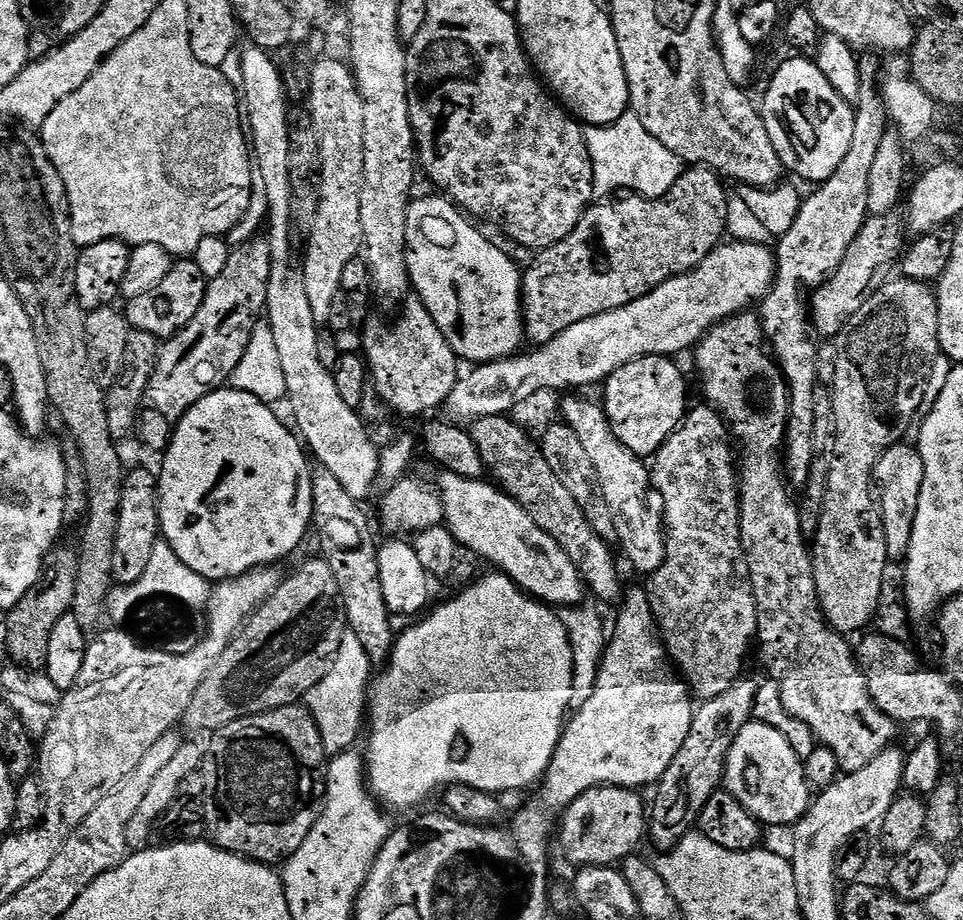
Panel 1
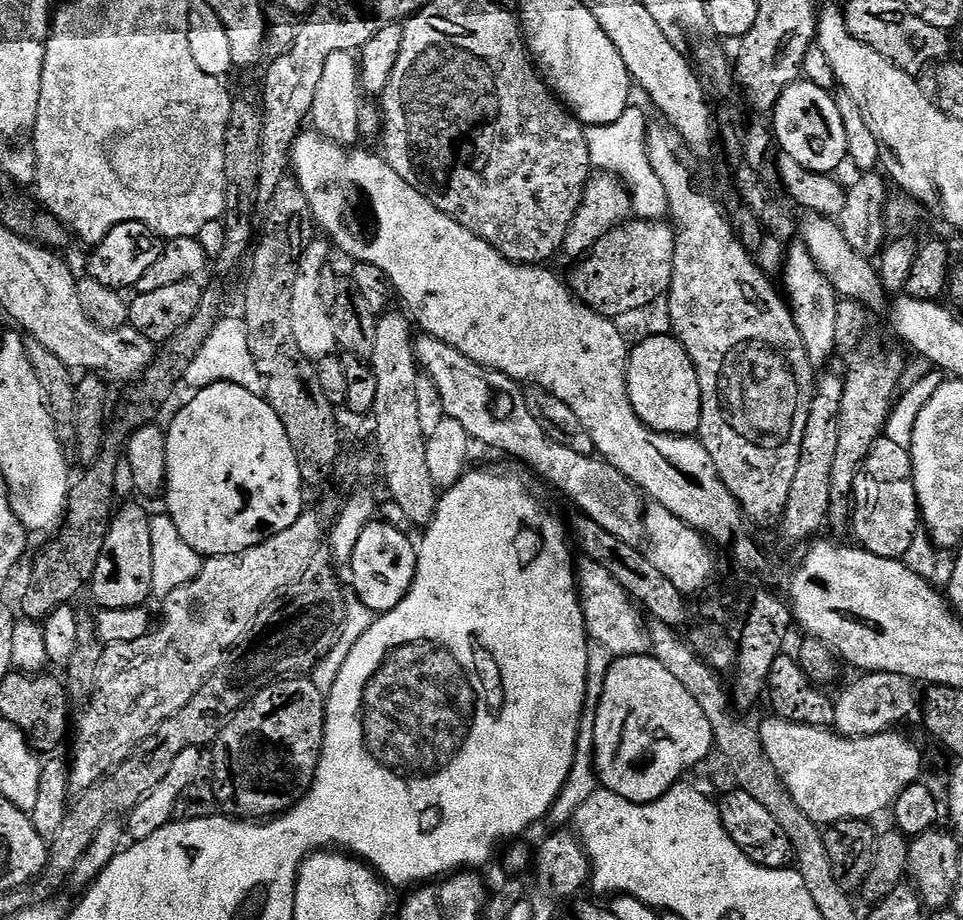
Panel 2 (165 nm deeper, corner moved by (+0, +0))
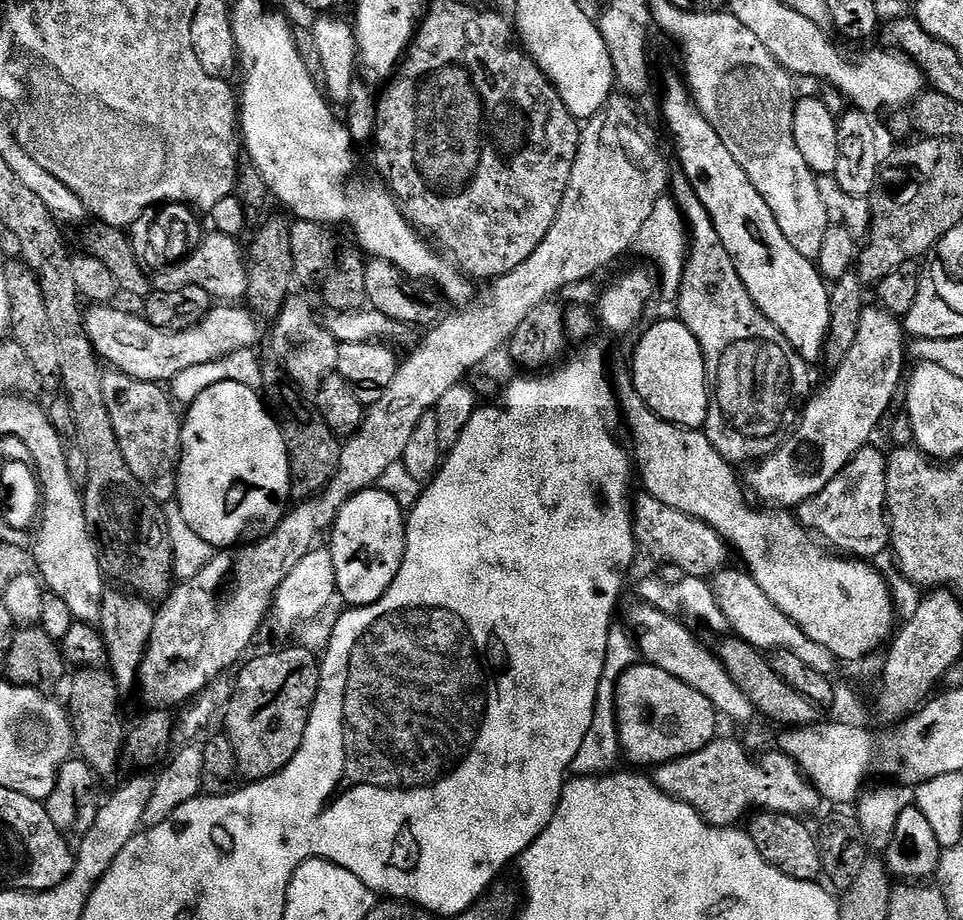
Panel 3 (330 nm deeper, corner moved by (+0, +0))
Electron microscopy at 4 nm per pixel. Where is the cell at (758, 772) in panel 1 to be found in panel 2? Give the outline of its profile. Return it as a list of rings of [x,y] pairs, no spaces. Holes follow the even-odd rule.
[[[772,714],[769,720],[759,721],[758,731],[762,738],[762,746],[782,782],[792,791],[794,802],[816,824],[827,826],[839,820],[868,820],[880,811],[891,809],[896,796],[906,790],[906,786],[917,783],[921,779],[920,763],[924,756],[920,748],[912,740],[907,740],[900,730],[889,730],[874,733],[866,737],[841,736],[835,730],[815,728],[813,725],[795,724]]]

